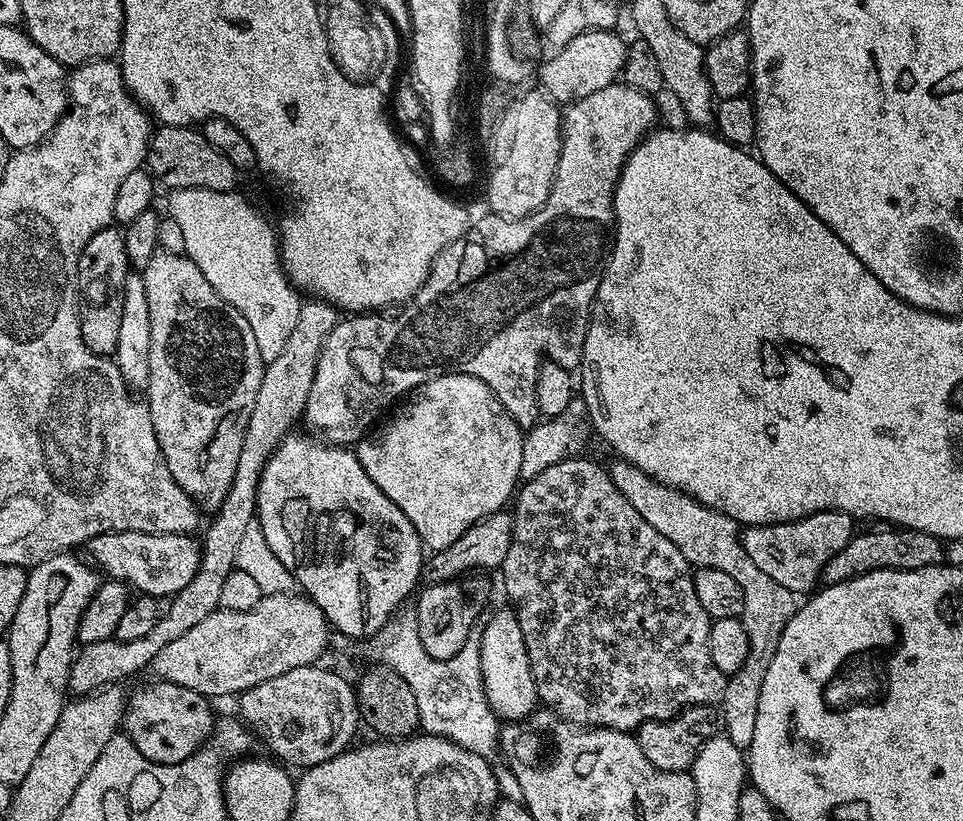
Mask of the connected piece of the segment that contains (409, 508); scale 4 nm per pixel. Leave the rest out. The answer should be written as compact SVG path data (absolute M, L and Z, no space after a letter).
M445 372L412 389L391 415L375 430L369 431L355 445L354 451L374 486L378 486L378 490L382 490L382 494L386 494L386 498L390 498L390 502L410 518L425 549L432 552L446 550L446 546L458 542L470 526L501 511L507 505L504 503L513 499L521 483L525 433L516 425L514 418L510 418L486 382L461 372Z

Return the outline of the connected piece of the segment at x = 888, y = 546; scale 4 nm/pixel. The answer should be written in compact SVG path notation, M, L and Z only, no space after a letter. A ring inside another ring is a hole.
M899 526L889 527L886 534L870 534L867 530L860 530L852 535L846 546L842 546L842 550L838 550L838 554L834 554L834 558L830 558L830 562L826 562L826 566L820 571L819 583L824 586L837 584L867 572L887 568L918 570L934 566L944 560L944 550L945 545L937 536L931 536L922 530Z

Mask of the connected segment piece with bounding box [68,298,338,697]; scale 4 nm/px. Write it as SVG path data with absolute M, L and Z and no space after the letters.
M315 298L301 303L298 310L298 322L294 322L294 330L290 338L286 338L286 346L282 346L282 354L278 358L267 361L262 386L258 386L258 398L254 398L254 410L250 414L248 432L242 442L242 454L238 458L238 470L234 474L234 482L220 507L215 511L212 525L203 529L202 547L200 549L200 565L198 574L182 586L177 596L171 597L170 608L162 613L163 618L146 634L146 638L134 638L134 642L125 640L103 640L83 645L73 655L72 669L68 679L68 687L77 697L99 692L101 688L119 685L120 680L127 676L136 676L147 669L158 658L158 653L170 646L174 638L182 638L186 630L198 626L202 618L210 618L220 608L222 585L226 577L236 567L238 545L246 535L246 526L257 519L256 499L258 486L262 478L262 470L276 453L276 447L284 437L293 431L292 428L304 415L304 403L310 398L310 386L314 386L314 374L318 370L318 360L322 348L330 332L338 323L338 312L333 305Z

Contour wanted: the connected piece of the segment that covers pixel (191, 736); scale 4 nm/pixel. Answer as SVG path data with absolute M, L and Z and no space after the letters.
M159 678L144 684L136 693L131 693L126 704L122 728L127 739L150 762L177 764L190 758L208 743L214 731L212 708L209 697L199 696L194 690L178 686Z

